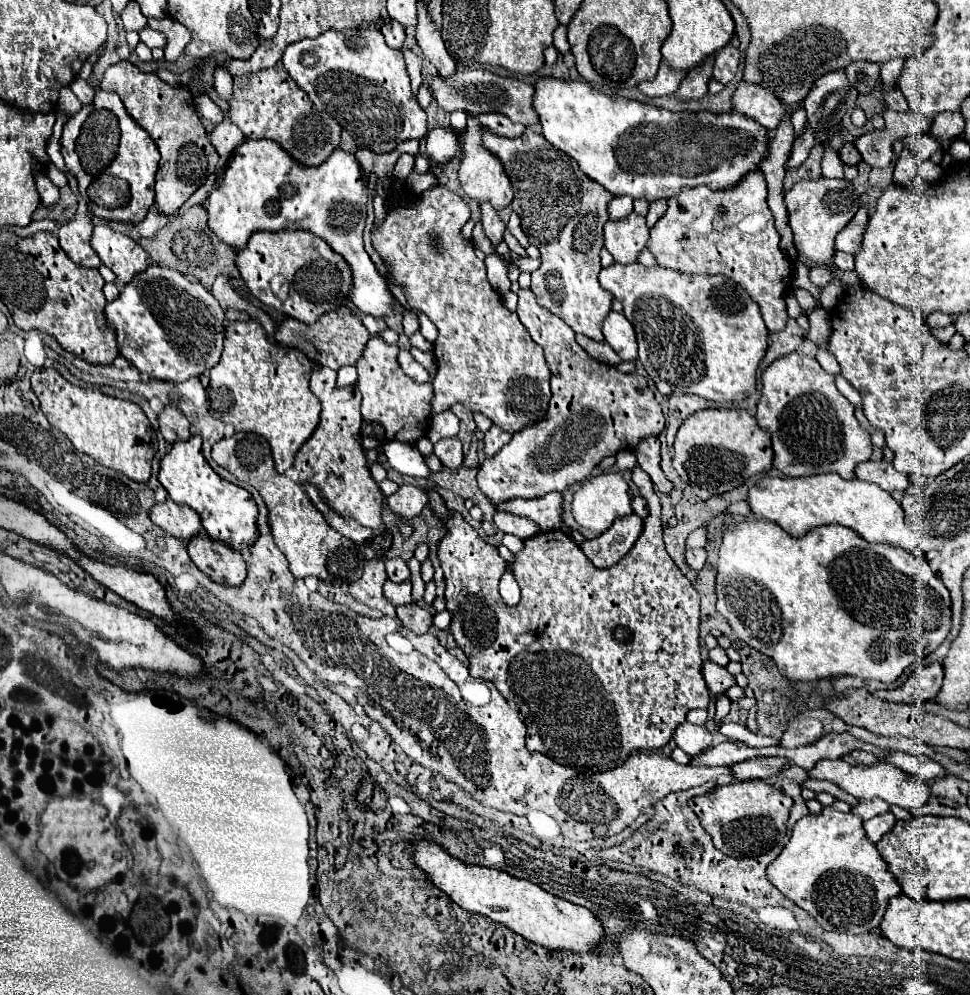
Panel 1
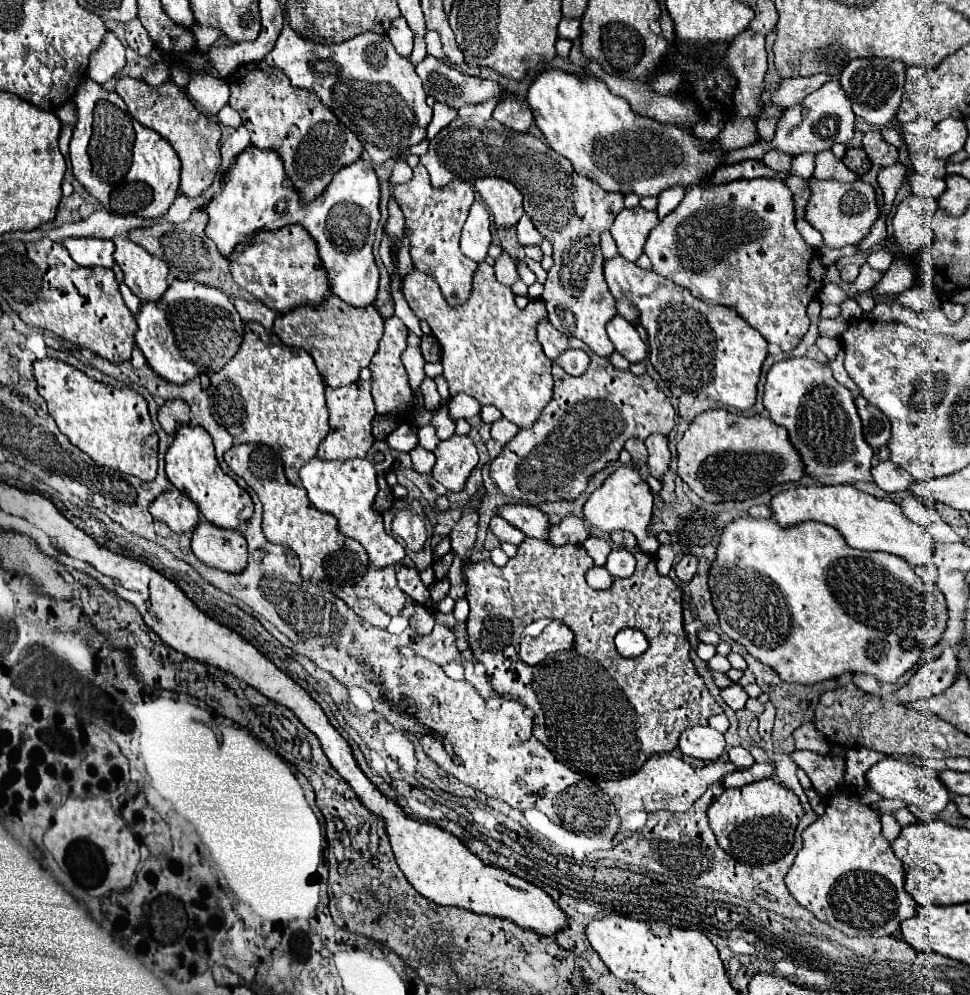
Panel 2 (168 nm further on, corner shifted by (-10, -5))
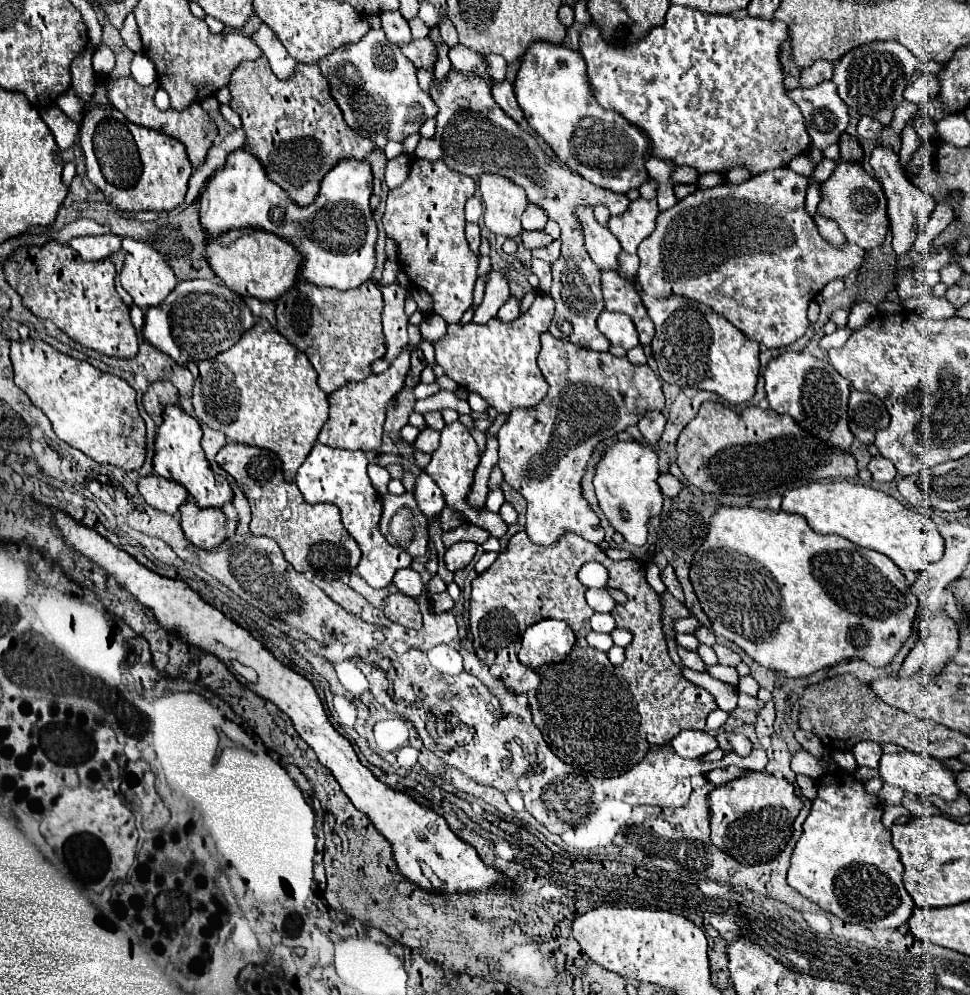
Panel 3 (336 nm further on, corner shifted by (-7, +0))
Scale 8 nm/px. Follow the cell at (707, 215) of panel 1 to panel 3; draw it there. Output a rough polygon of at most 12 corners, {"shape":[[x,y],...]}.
{"shape":[[790,167],[698,189],[638,245],[652,297],[768,349],[858,269]]}

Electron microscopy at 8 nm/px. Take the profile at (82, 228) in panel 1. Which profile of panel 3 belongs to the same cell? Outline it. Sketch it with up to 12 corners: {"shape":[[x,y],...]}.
{"shape":[[116,235],[74,237],[68,243],[84,261],[120,251]]}

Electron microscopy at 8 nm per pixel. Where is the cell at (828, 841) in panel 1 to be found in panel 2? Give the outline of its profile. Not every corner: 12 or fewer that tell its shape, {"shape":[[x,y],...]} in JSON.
{"shape":[[835,792],[785,884],[847,936],[917,910],[879,814]]}

